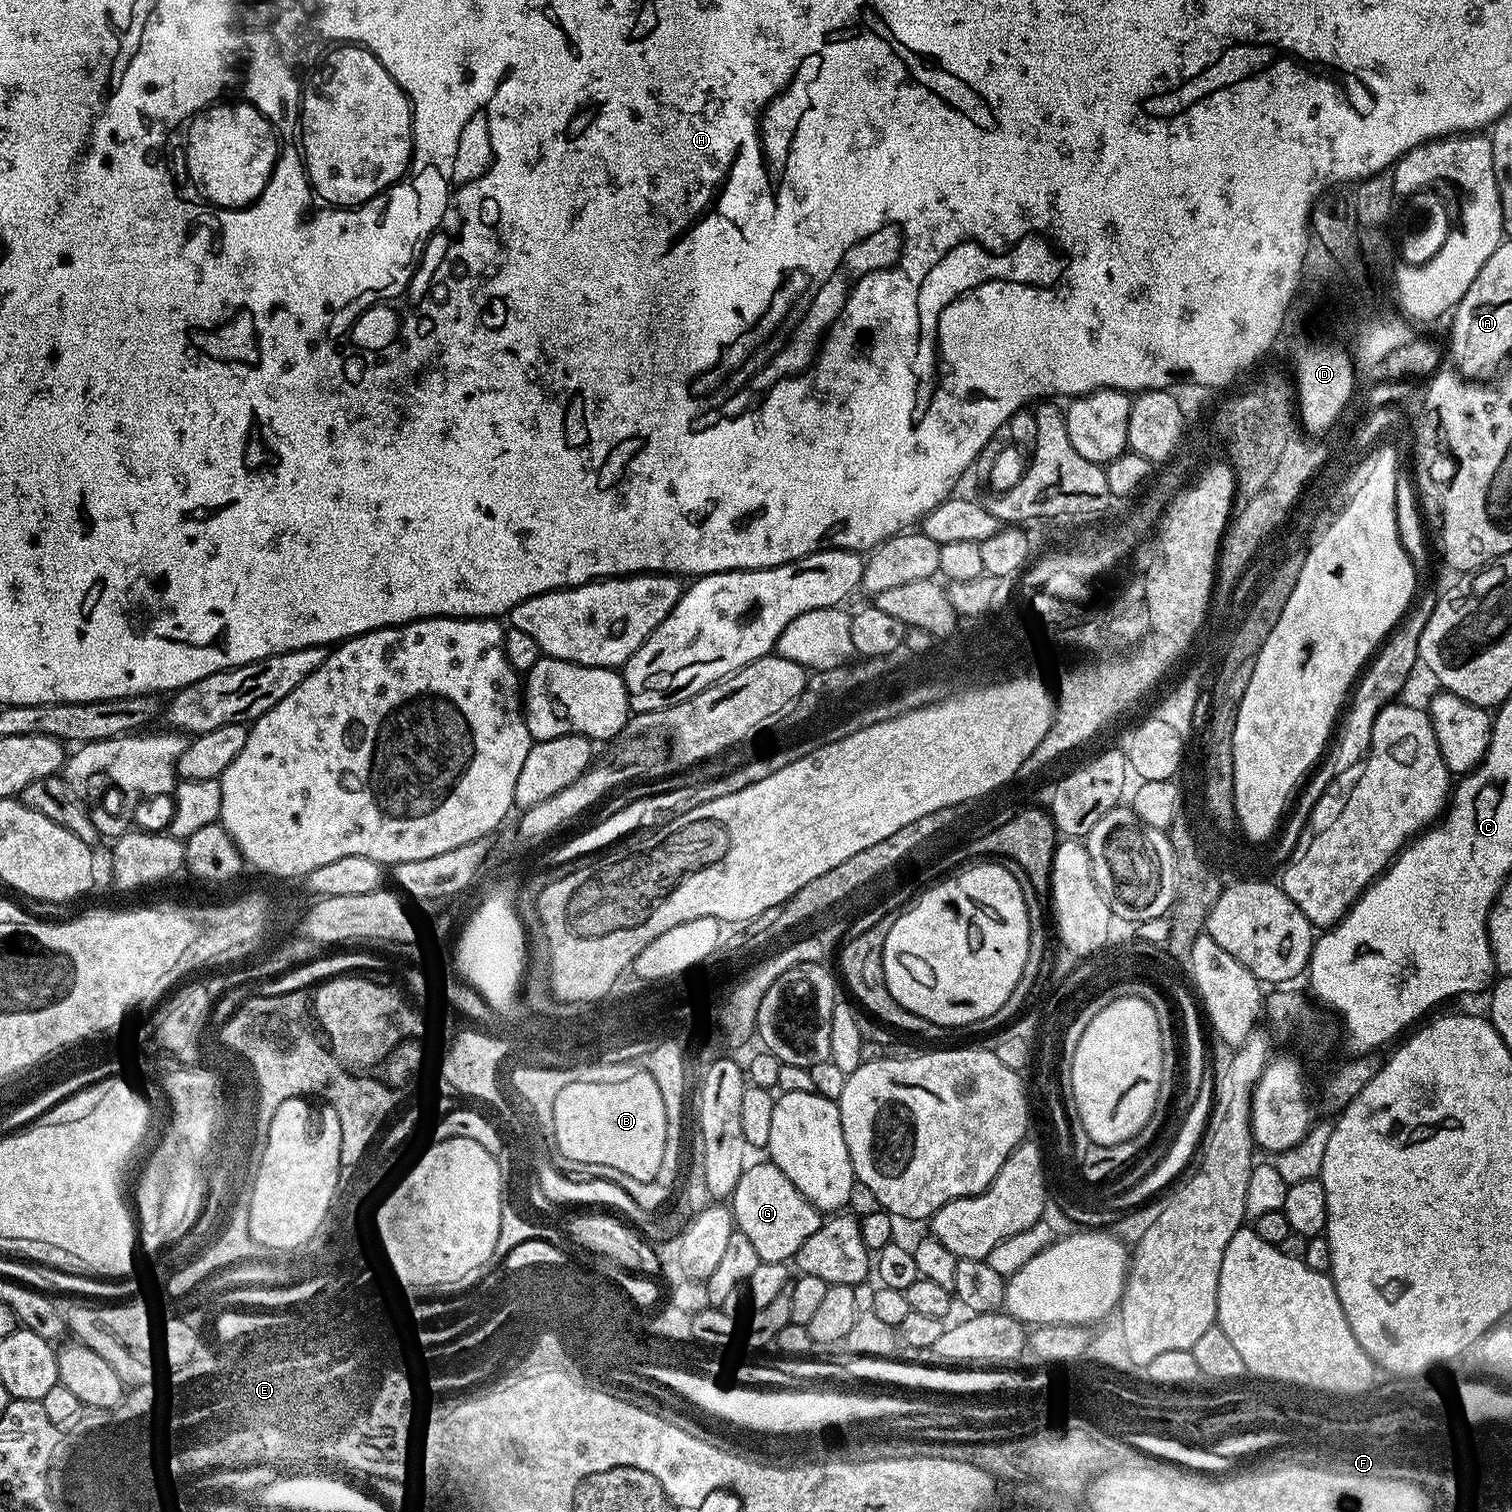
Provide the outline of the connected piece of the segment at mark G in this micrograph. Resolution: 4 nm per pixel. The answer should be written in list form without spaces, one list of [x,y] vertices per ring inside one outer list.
[[[771,1162],[749,1163],[738,1179],[737,1188],[731,1194],[730,1207],[735,1227],[754,1245],[760,1261],[785,1263],[791,1261],[796,1251],[818,1230],[822,1223],[822,1213],[806,1199]]]

